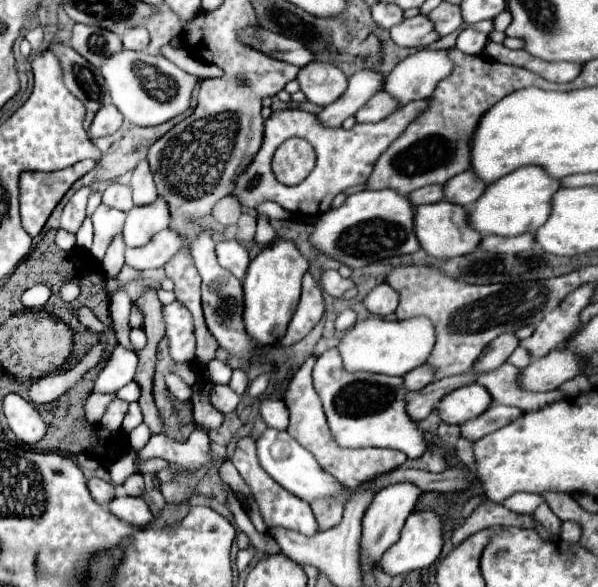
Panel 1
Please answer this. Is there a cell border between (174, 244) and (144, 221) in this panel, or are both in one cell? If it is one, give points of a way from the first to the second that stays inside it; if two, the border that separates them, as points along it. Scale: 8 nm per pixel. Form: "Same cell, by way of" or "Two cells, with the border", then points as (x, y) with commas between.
Two cells, with the border (127, 247), (141, 248), (142, 246), (146, 246), (148, 242), (152, 241), (152, 238), (154, 238), (154, 236), (158, 234), (158, 232), (168, 229)

